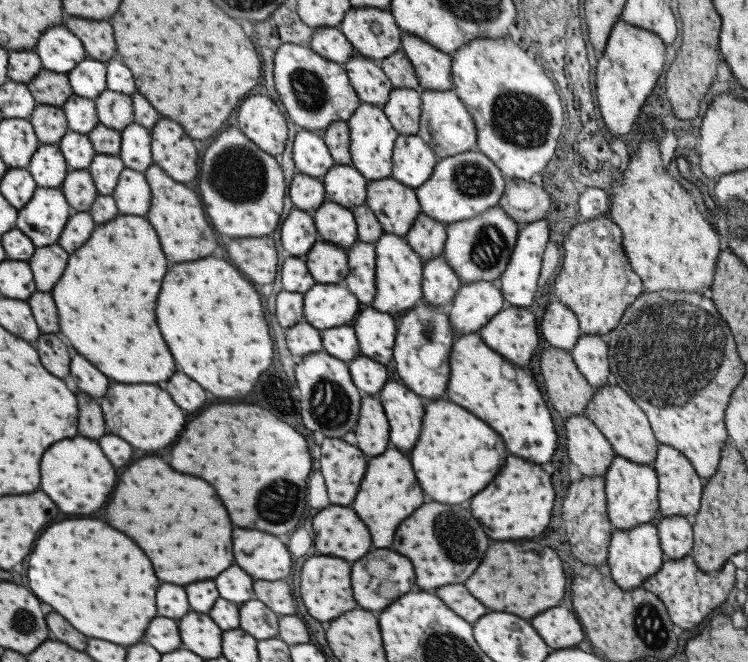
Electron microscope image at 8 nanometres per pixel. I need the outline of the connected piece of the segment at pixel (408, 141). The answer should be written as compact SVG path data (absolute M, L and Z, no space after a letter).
M398 134L393 143L391 160L390 178L415 190L430 178L439 159L419 136Z

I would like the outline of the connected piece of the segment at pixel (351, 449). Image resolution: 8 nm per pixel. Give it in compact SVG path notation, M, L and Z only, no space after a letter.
M325 438L319 450L319 472L325 480L329 502L339 506L351 504L363 478L365 456L355 446L337 438Z

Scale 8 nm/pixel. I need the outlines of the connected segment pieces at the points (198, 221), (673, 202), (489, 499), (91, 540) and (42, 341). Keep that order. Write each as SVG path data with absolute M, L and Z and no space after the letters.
M153 162L143 173L145 181L151 188L151 206L147 212L147 220L157 232L157 238L159 238L161 250L165 252L167 262L185 262L185 260L209 256L215 248L215 236L209 224L205 222L205 214L197 194L185 188L183 184L167 178Z
M653 132L645 134L639 148L629 154L631 158L623 173L619 174L621 178L611 185L611 196L617 197L619 204L614 210L608 211L608 216L620 228L623 252L632 271L641 279L645 292L671 290L703 294L713 281L715 261L720 251L719 237L711 227L711 220L706 220L697 211L689 192L681 188L679 182L663 168L657 139Z
M509 456L499 470L499 474L485 486L483 492L469 500L471 516L485 526L487 538L493 540L513 540L513 538L533 538L539 536L551 516L553 488L549 484L549 474L537 464L523 462L521 458Z
M79 518L79 520L63 520L49 526L35 540L27 566L29 566L27 568L29 590L41 602L49 604L57 614L61 614L75 630L79 630L89 638L129 646L143 636L147 622L155 616L153 596L159 582L153 576L149 560L125 534L109 528L105 522L93 518Z
M41 334L35 342L39 360L43 368L57 378L67 376L67 366L69 366L69 352L67 346L55 336L55 334Z

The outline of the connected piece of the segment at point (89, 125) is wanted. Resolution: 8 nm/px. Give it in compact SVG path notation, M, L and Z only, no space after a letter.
M71 93L61 107L66 118L66 126L73 132L87 134L99 123L94 101L91 99Z

